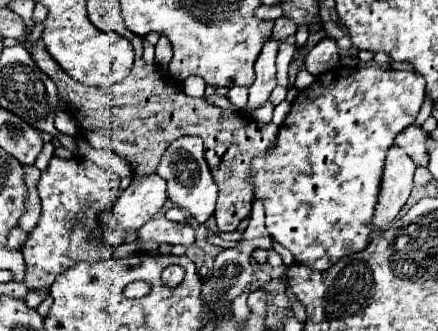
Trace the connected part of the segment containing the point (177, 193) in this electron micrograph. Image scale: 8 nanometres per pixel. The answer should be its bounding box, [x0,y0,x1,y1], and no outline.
[156,136,218,224]

